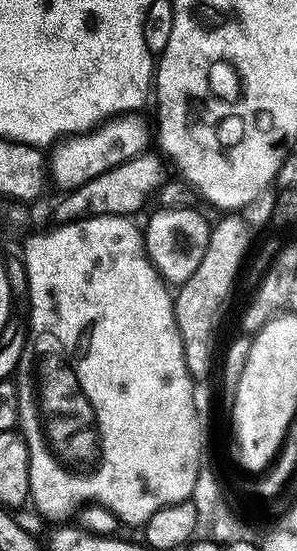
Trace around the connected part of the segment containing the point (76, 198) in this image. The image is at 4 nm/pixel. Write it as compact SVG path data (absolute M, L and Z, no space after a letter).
M145 152L94 176L94 180L86 180L86 184L82 184L78 189L67 191L63 195L64 199L53 208L55 221L63 224L97 214L119 218L136 215L148 198L150 200L150 197L164 185L164 166L166 167L165 159L159 153Z

